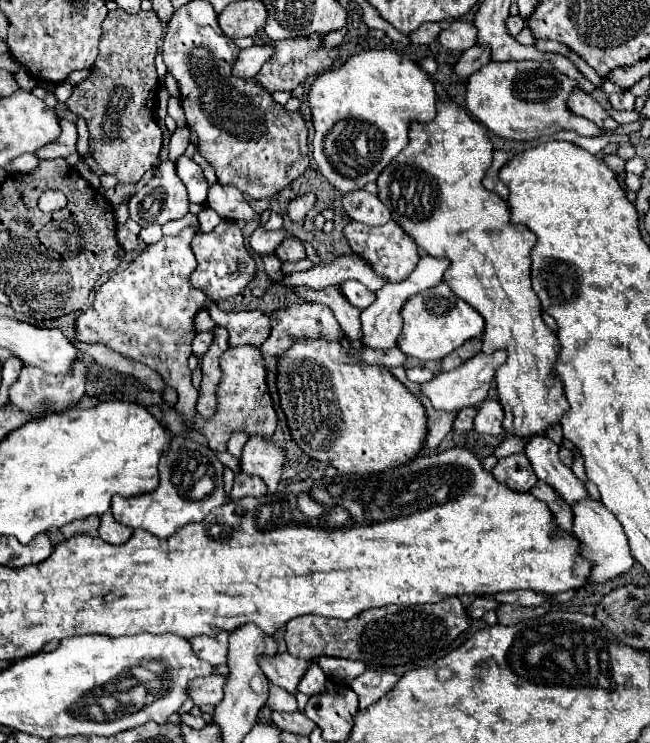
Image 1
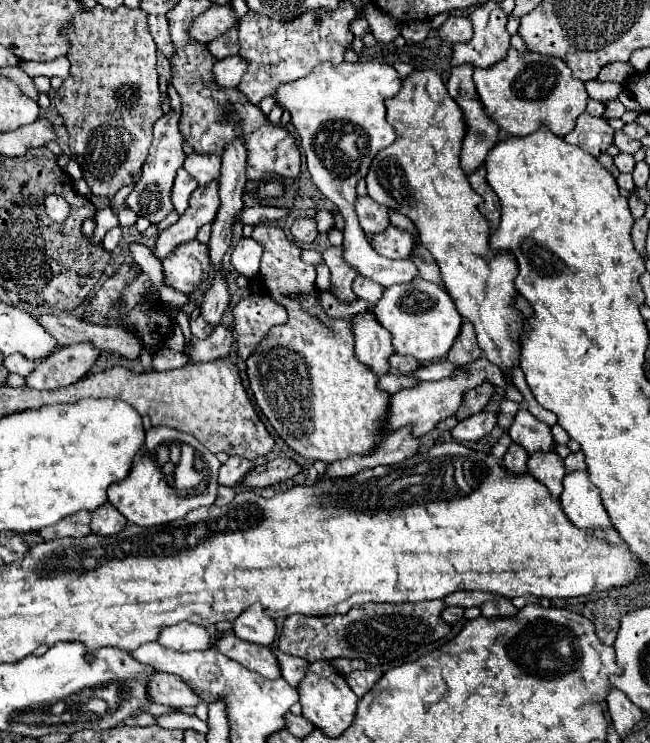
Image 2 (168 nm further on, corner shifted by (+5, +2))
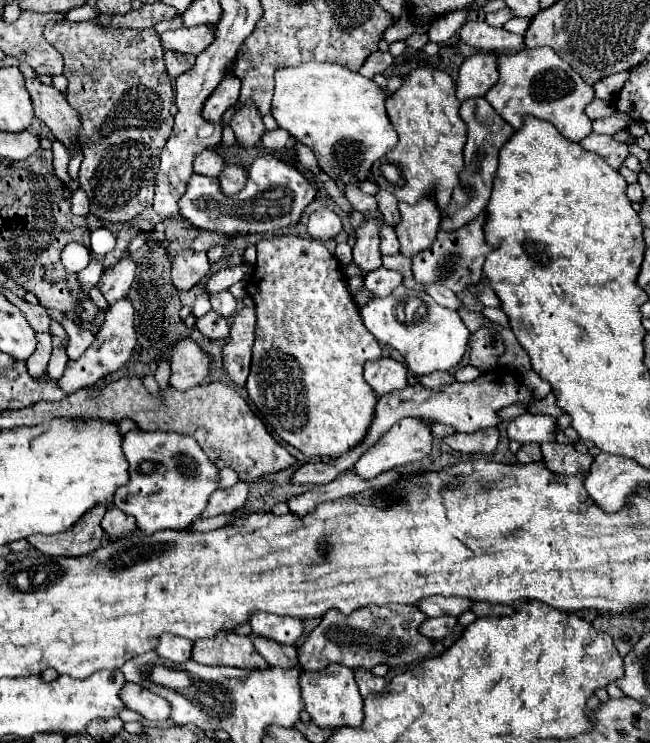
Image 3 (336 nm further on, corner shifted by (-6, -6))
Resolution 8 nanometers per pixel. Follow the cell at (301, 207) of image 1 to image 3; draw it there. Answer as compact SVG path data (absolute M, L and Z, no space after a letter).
M200 232L200 234L196 236L196 240L190 244L190 250L206 252L206 250L212 248L214 244L226 246L226 244L228 244L228 238L230 238L230 236L222 236L222 234L216 234L216 232Z

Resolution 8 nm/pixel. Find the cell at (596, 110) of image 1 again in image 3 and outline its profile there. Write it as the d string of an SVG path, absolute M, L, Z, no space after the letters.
M590 134L580 144L590 152L600 154L614 170L620 170L620 166L624 166L624 160L630 154L626 144L616 142L612 136L606 136L606 134Z

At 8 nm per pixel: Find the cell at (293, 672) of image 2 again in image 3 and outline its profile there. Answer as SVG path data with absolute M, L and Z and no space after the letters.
M250 634L250 640L252 640L256 652L260 652L260 656L264 656L264 660L268 664L280 666L280 668L292 668L296 664L296 648L294 646L282 646L282 644L276 644L274 640L252 636L252 634Z

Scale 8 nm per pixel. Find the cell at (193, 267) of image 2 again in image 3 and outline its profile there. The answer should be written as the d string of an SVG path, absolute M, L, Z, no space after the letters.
M184 250L172 262L172 282L180 290L190 290L210 270L210 262L204 252Z

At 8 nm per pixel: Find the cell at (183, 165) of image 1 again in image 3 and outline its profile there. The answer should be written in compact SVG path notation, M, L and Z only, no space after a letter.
M262 154L252 162L246 186L236 196L224 196L218 178L192 174L184 196L178 200L180 214L198 230L240 236L240 234L270 234L292 228L300 222L306 206L316 198L316 186L292 164Z

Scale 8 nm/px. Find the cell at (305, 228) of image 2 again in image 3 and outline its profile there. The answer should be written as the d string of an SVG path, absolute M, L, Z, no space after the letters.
M328 208L312 212L308 218L308 232L312 238L316 238L320 242L334 238L340 230L342 230L342 218Z

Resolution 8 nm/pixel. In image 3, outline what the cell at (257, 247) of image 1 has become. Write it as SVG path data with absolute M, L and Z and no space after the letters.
M246 264L222 268L222 270L214 272L214 274L208 278L204 290L206 290L208 294L216 294L216 292L222 292L222 290L228 290L232 284L244 280L244 278L250 276L252 272L254 272L254 268L252 268L252 266L246 266Z

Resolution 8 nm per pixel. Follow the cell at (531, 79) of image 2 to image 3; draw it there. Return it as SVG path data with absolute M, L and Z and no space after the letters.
M532 48L520 50L516 54L500 54L498 74L500 78L496 86L490 88L484 98L512 128L522 126L524 114L532 114L540 120L552 122L558 132L572 142L580 142L592 132L592 120L584 114L584 108L594 98L594 90L592 86L584 84L578 72L574 72L570 64L566 64L552 48Z

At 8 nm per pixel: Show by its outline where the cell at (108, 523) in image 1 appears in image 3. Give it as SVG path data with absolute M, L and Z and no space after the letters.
M110 506L102 518L102 528L110 536L126 536L128 532L136 530L136 522L132 520L132 516L120 512L120 508Z

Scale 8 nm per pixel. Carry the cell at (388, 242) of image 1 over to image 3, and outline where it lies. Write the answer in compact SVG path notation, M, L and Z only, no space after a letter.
M424 196L418 200L416 206L406 202L398 204L400 208L400 224L396 226L396 234L400 240L400 254L414 256L432 246L438 234L440 224L440 210L432 196Z

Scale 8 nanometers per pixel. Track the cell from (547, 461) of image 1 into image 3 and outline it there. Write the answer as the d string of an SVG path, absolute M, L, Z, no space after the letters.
M524 412L508 426L508 438L520 444L528 442L552 442L556 434L556 420L546 414Z

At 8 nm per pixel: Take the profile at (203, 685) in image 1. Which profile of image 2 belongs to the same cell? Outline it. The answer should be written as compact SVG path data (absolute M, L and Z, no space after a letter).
M157 672L147 682L147 688L149 688L151 702L155 704L165 704L165 706L175 706L175 708L201 704L201 698L195 696L193 688L189 688L189 684L181 680L181 676Z

